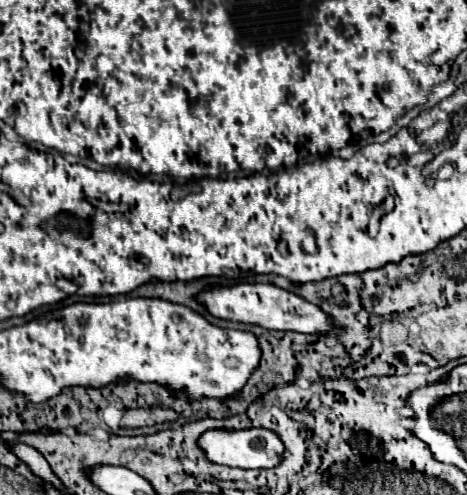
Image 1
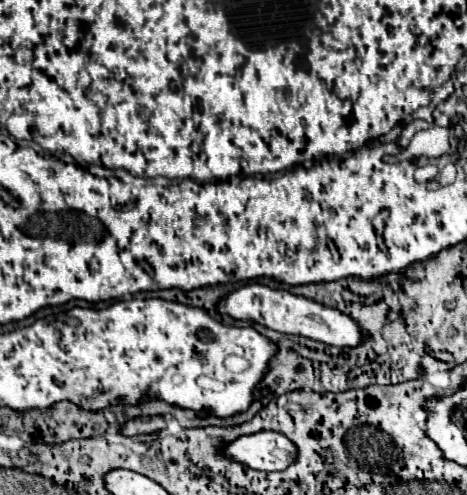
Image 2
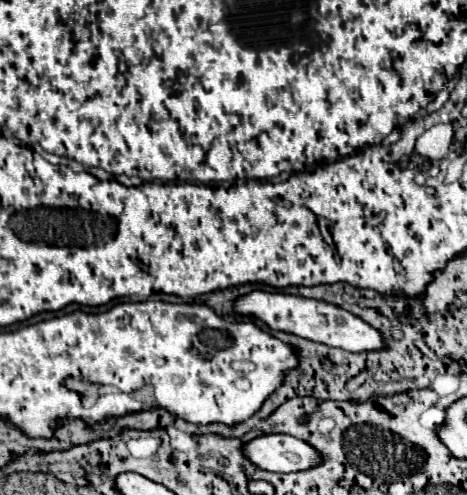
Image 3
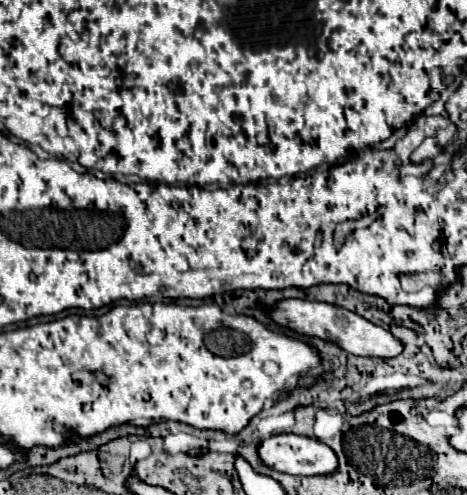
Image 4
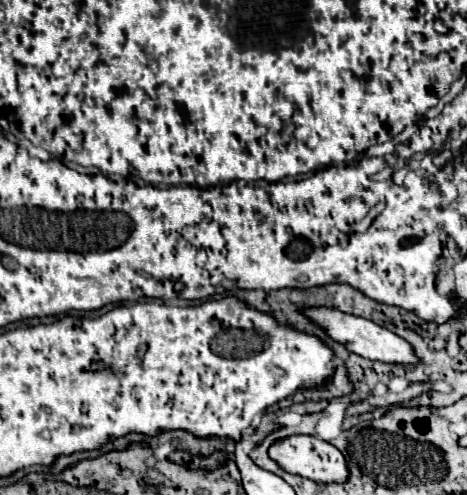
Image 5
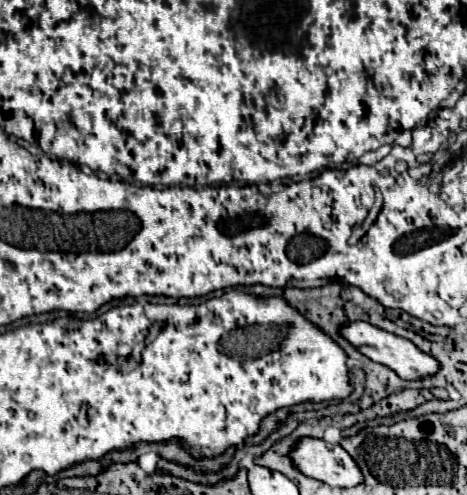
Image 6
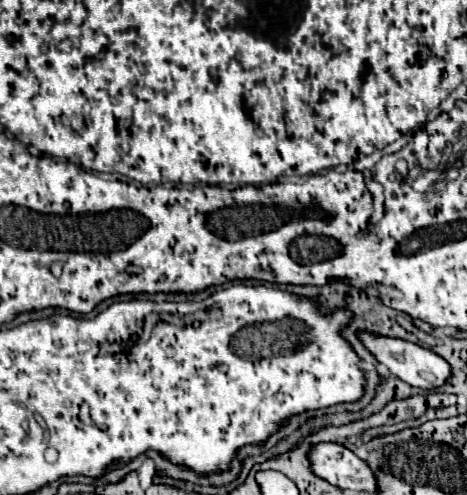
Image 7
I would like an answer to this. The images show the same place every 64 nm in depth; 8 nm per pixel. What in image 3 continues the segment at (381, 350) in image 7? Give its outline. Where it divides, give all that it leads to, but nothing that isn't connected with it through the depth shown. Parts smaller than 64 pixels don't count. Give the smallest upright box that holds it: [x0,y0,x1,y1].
[234,290,386,352]

